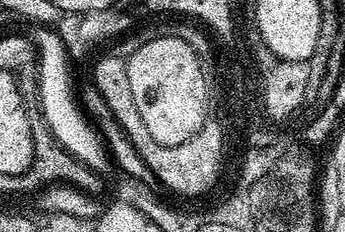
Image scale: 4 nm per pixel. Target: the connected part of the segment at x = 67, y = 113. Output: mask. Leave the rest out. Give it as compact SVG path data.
M40 29L34 35L34 42L39 50L38 96L44 106L43 122L52 131L53 137L67 149L74 158L80 159L87 167L97 173L104 173L108 167L108 155L100 144L98 136L92 132L92 127L80 116L76 103L72 100L72 87L68 84L68 65L70 58L64 49L62 40L52 29Z

